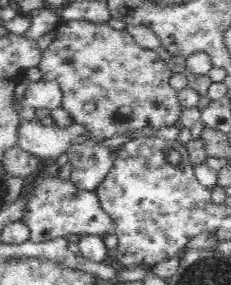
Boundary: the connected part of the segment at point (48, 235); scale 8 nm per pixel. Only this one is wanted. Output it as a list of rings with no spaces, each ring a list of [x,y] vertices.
[[[37,173],[32,179],[30,191],[26,194],[25,212],[20,222],[29,230],[30,242],[48,242],[55,238],[77,235],[114,235],[115,222],[101,207],[96,191],[83,190],[69,180],[59,178],[57,173]]]

